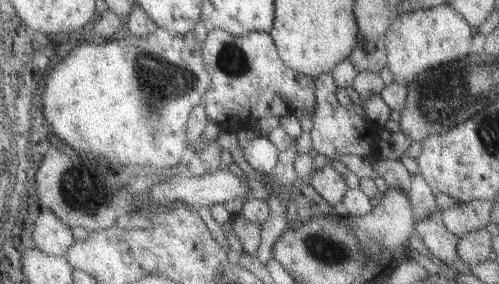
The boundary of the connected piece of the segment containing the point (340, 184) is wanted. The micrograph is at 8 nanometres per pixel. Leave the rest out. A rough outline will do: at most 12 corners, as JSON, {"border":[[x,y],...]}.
{"border":[[331,165],[313,170],[308,183],[332,208],[347,191]]}

